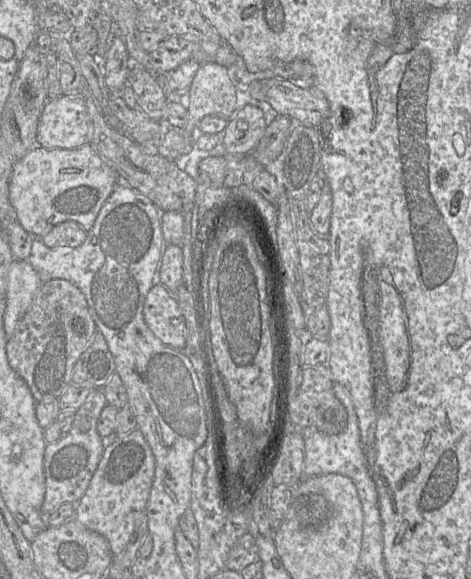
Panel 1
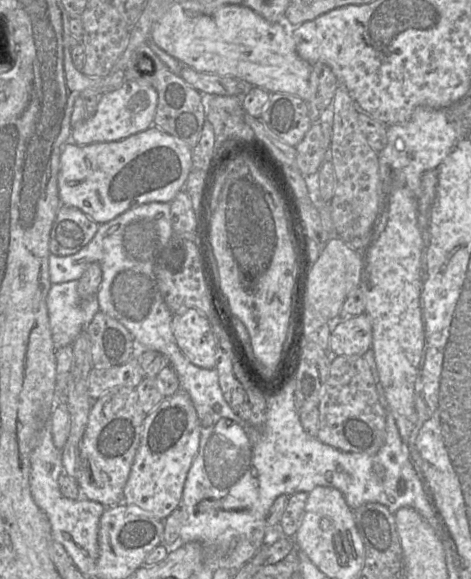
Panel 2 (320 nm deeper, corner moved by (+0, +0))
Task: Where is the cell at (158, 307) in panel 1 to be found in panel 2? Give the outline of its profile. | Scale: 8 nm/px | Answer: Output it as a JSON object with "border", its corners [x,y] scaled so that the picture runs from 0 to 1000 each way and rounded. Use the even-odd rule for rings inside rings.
{"border":[[[420,535],[367,542],[365,570],[391,615],[412,630],[456,637],[461,589],[444,553]]]}

